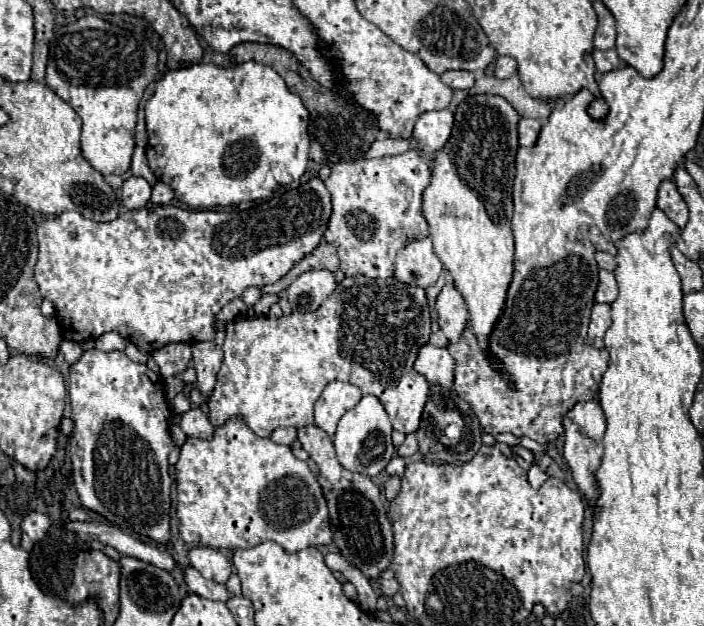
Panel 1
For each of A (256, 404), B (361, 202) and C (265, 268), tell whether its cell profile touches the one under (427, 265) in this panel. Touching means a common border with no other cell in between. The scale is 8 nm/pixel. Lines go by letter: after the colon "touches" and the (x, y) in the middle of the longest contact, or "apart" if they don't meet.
A: touches (408, 284)
B: touches (402, 248)
C: apart

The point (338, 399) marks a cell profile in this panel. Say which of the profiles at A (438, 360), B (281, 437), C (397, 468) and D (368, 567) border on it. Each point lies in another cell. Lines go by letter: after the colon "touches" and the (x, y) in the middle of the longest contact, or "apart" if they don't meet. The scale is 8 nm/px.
A: apart
B: apart
C: apart
D: touches (322, 430)

